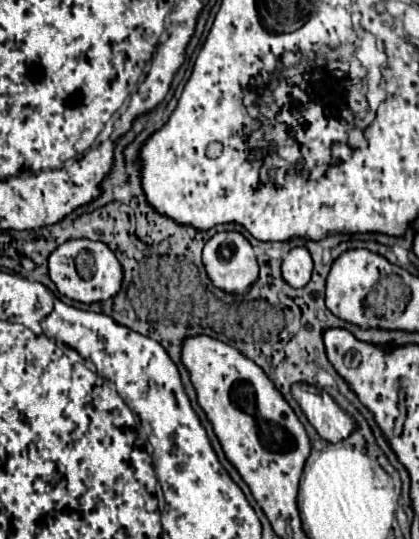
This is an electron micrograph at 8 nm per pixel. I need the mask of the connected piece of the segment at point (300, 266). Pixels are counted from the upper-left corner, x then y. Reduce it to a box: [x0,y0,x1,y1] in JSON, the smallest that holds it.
[283,248,313,288]

